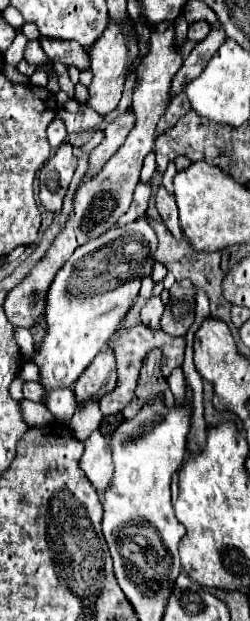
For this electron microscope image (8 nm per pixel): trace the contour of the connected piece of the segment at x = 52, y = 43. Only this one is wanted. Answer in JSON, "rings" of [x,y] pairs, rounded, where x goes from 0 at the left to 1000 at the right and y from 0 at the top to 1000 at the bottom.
{"rings":[[[164,58],[156,68],[164,68],[164,74],[204,100],[244,100],[260,106],[300,106],[316,113],[348,110],[356,87],[348,87],[348,81],[332,81],[332,74],[316,74],[316,68],[180,61],[180,58]]]}

